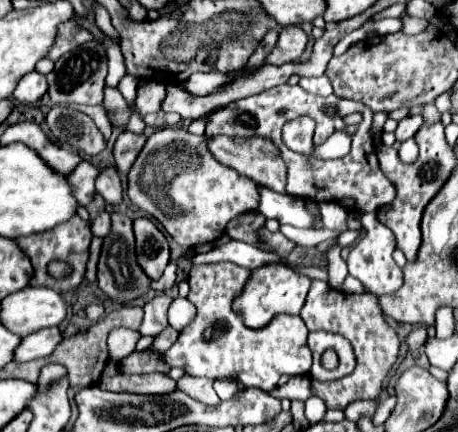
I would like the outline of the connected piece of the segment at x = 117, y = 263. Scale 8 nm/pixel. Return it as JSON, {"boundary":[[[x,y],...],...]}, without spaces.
{"boundary":[[[117,211],[111,213],[111,233],[103,237],[101,257],[97,265],[97,281],[99,281],[99,289],[117,303],[131,301],[149,289],[149,279],[145,277],[145,273],[135,261],[135,237],[131,229],[131,219],[123,213]]]}

